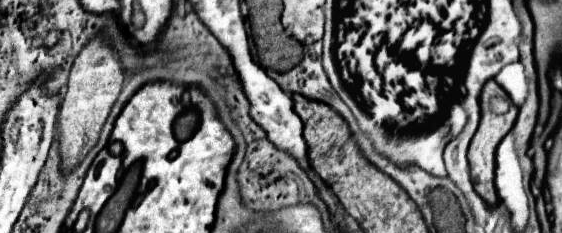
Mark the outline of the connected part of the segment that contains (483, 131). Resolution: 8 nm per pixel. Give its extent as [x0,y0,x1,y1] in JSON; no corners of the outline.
[468,79,518,205]

